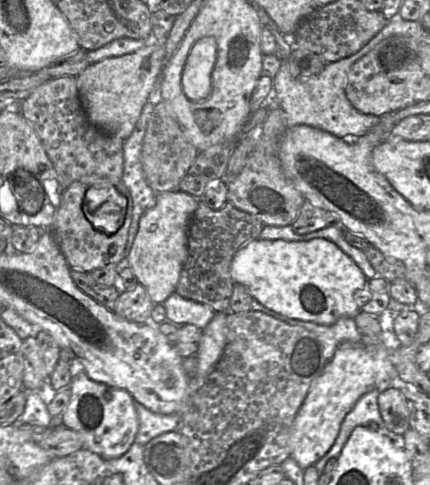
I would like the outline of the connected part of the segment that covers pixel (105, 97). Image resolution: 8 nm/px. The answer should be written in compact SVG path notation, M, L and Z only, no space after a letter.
M164 41L145 45L138 51L120 57L108 58L98 63L89 65L79 76L76 77L79 98L89 122L98 130L121 139L122 141L133 132L148 101L149 94L154 85L160 80L165 66Z

